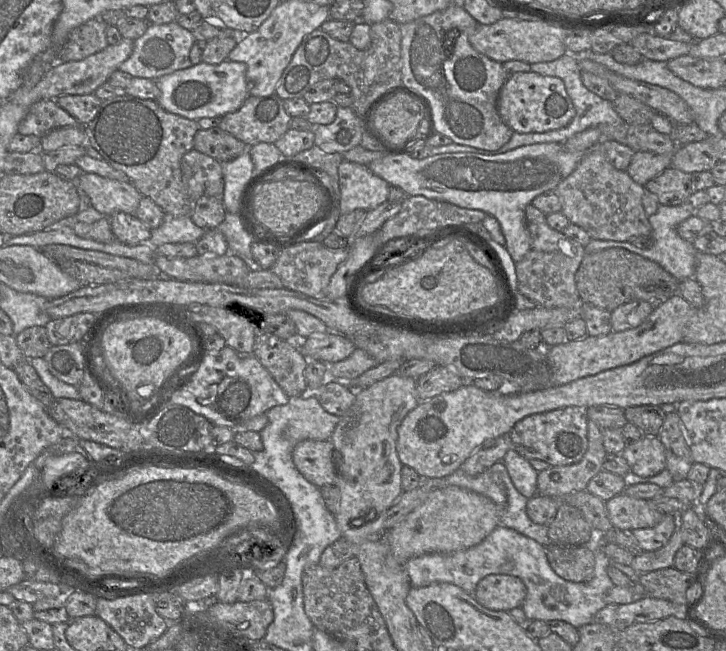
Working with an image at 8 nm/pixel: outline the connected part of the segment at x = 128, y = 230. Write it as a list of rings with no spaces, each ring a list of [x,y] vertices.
[[[116,212],[107,217],[115,238],[124,244],[137,245],[151,236],[151,229],[135,214]]]

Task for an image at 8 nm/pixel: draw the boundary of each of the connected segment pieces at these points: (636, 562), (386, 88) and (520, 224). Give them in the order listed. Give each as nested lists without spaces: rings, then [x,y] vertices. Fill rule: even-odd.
[[[677,516],[677,529],[674,530],[669,541],[657,550],[643,551],[643,553],[634,557],[630,566],[637,574],[673,567],[675,555],[683,545]]]
[[[385,19],[371,26],[371,45],[359,50],[353,44],[332,38],[320,28],[307,34],[276,87],[275,93],[283,99],[302,97],[316,83],[330,79],[343,79],[351,88],[352,109],[359,116],[372,100],[402,85],[402,48],[400,24]]]
[[[546,142],[520,146],[495,155],[458,152],[416,159],[405,154],[385,154],[367,166],[390,185],[403,189],[407,196],[422,195],[462,208],[482,210],[494,216],[505,237],[505,247],[517,263],[531,247],[531,235],[525,217],[527,205],[539,194],[554,191],[574,171],[586,153],[568,152],[561,143]]]

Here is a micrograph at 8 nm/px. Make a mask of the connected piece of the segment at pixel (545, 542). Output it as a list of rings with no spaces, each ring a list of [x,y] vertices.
[[[502,461],[496,462],[488,470],[477,475],[470,476],[462,471],[461,468],[454,473],[441,478],[421,478],[421,484],[429,489],[441,489],[448,486],[457,486],[466,490],[473,491],[492,500],[497,505],[505,506],[505,513],[500,518],[500,525],[513,529],[526,537],[529,537],[543,546],[548,546],[551,541],[548,536],[548,526],[535,524],[527,514],[528,498],[523,496],[514,486],[507,468]]]

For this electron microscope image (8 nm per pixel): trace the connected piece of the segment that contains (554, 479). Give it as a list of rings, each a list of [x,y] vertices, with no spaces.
[[[588,419],[588,448],[582,459],[575,464],[551,466],[538,472],[537,494],[560,497],[575,491],[585,491],[589,481],[602,470],[606,455],[603,430]]]

